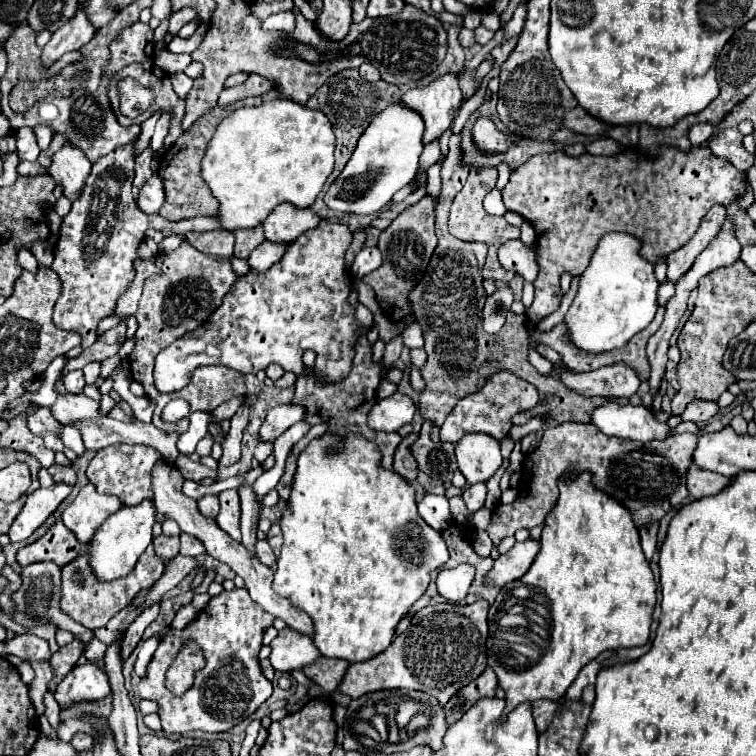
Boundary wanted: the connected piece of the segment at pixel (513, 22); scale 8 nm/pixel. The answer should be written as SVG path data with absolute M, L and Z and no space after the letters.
M521 4L517 6L513 18L503 26L503 40L511 40L511 38L517 38L517 34L521 32L523 28L523 22L525 22L525 8L527 4Z

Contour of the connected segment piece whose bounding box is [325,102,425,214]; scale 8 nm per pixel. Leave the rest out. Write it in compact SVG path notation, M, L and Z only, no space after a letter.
M403 102L391 104L385 110L381 110L377 114L377 118L373 118L371 124L365 128L365 132L361 134L357 148L355 148L351 160L347 162L347 166L343 168L343 172L329 186L329 190L325 194L325 204L337 212L353 212L353 214L375 214L375 212L379 212L383 206L387 206L391 202L391 198L397 190L411 184L413 178L417 176L419 156L423 152L423 132L425 132L425 122L423 122L421 114L407 108Z

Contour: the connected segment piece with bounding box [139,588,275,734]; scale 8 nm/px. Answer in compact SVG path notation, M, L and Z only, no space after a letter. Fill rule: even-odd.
M233 588L231 592L223 590L219 596L213 596L207 608L203 608L183 630L169 630L169 636L165 636L147 666L149 674L145 674L139 682L139 696L159 704L159 716L167 734L185 734L191 730L231 730L249 718L273 694L273 684L261 674L257 658L263 646L263 634L269 626L273 626L273 620L275 618L271 614L261 610L261 606L249 598L247 588ZM189 640L201 646L207 664L195 674L193 686L183 696L175 696L165 690L165 672L177 658L183 642Z

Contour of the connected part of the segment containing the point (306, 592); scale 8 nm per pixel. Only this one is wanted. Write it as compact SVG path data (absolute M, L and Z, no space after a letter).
M323 434L323 436L319 436L319 438L315 438L315 440L311 440L309 444L307 444L307 448L299 454L299 460L297 460L297 472L295 472L295 476L293 476L293 486L291 486L291 496L289 496L289 500L285 502L285 508L283 508L283 512L281 512L281 520L279 520L279 526L281 526L281 532L283 532L283 538L285 538L285 542L283 542L283 548L281 548L281 556L279 556L279 560L277 560L277 570L275 570L275 580L273 580L273 590L277 592L277 594L281 594L281 596L285 596L293 606L297 606L297 608L301 608L301 610L305 610L311 618L313 618L313 622L315 622L315 638L313 638L313 642L315 642L315 646L319 648L319 652L323 654L323 656L327 656L327 658L343 658L343 660L349 660L349 662L363 662L363 660L367 660L367 658L371 658L371 656L375 656L375 654L379 654L379 652L383 652L391 642L393 642L393 632L395 632L395 628L397 628L397 624L399 624L399 620L407 614L407 610L409 610L409 606L415 602L415 600L419 600L423 594L425 594L425 590L427 590L427 586L429 586L429 578L431 578L431 572L433 570L437 570L437 568L443 568L445 566L445 562L449 560L449 550L447 550L447 546L445 546L445 542L443 542L443 538L441 538L441 534L439 532L435 532L421 516L419 516L419 512L417 512L417 500L415 500L415 488L401 476L401 474L397 474L395 470L385 470L383 466L381 466L381 452L379 452L379 448L377 448L377 444L373 444L373 442L369 442L369 440L365 440L361 434L347 434L345 438L343 436L337 436L337 434Z

